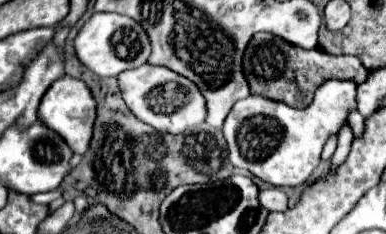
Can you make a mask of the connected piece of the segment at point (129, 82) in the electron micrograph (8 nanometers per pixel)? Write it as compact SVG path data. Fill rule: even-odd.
M143 64L139 68L127 70L127 72L119 74L119 88L123 92L123 100L125 100L127 108L139 120L153 126L159 132L181 134L185 128L205 122L207 106L205 106L205 98L199 92L197 84L193 84L185 76L179 76L177 72L171 72L169 68Z

